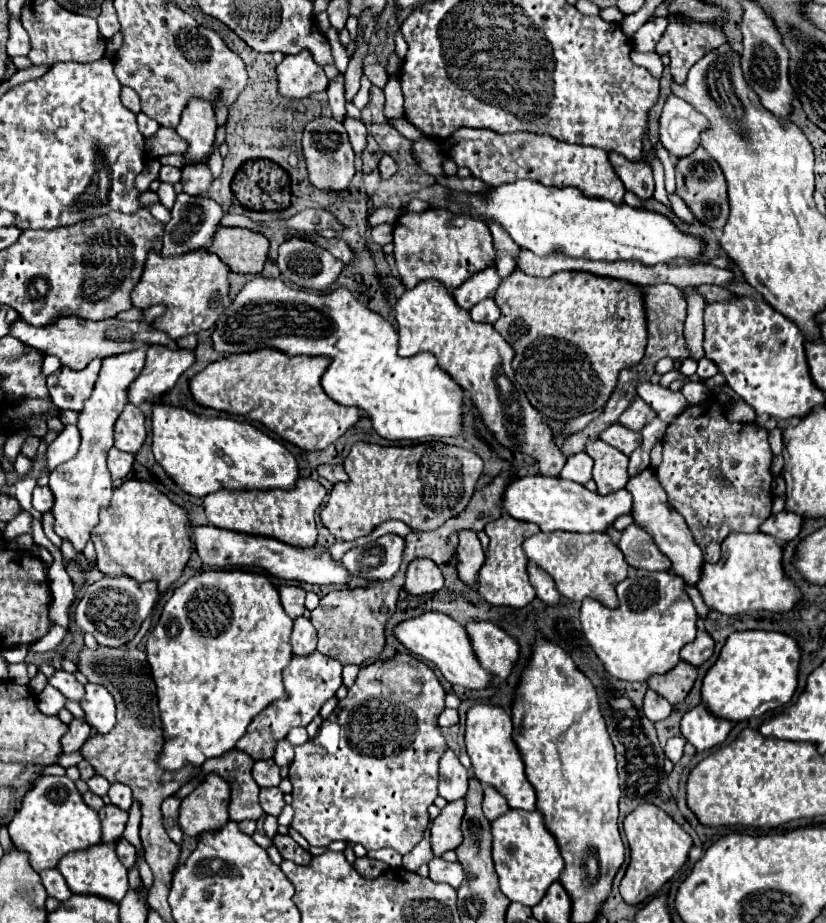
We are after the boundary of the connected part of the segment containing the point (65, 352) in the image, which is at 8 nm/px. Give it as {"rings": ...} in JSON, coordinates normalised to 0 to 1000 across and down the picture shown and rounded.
{"rings":[[[82,342],[82,345],[73,345],[65,351],[58,351],[53,355],[44,355],[39,351],[29,351],[29,347],[19,347],[12,353],[12,362],[19,364],[27,373],[44,377],[53,384],[65,384],[73,388],[75,397],[82,397],[87,401],[99,401],[104,399],[114,388],[131,388],[131,386],[140,386],[148,381],[160,381],[167,379],[172,373],[186,375],[203,375],[203,373],[213,373],[211,368],[206,368],[206,364],[199,364],[199,360],[191,360],[186,355],[174,353],[174,349],[148,349],[143,345],[136,347],[123,347],[123,349],[109,349],[109,347],[97,347],[94,342]]]}

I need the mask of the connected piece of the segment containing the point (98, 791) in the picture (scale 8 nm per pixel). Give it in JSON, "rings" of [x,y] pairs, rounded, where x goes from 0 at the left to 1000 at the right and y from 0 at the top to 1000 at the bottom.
{"rings":[[[111,841],[111,845],[107,845],[107,852],[109,852],[109,858],[114,858],[116,862],[128,862],[131,860],[131,854],[133,854],[133,847],[126,845],[123,841]]]}

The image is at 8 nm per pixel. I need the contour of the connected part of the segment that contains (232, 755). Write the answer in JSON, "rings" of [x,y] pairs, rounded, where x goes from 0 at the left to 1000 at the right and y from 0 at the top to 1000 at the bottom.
{"rings":[[[281,813],[271,819],[249,823],[245,828],[245,836],[259,836],[271,843],[278,852],[278,888],[312,888],[320,880],[312,869],[312,849],[305,843],[305,821],[298,815]]]}

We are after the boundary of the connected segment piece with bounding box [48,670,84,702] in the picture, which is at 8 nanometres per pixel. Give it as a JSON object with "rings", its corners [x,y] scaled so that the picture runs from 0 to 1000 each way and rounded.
{"rings":[[[68,726],[63,735],[58,735],[58,739],[73,748],[82,758],[97,761],[97,754],[102,754],[102,743],[90,735],[90,730],[80,728],[80,726]]]}

